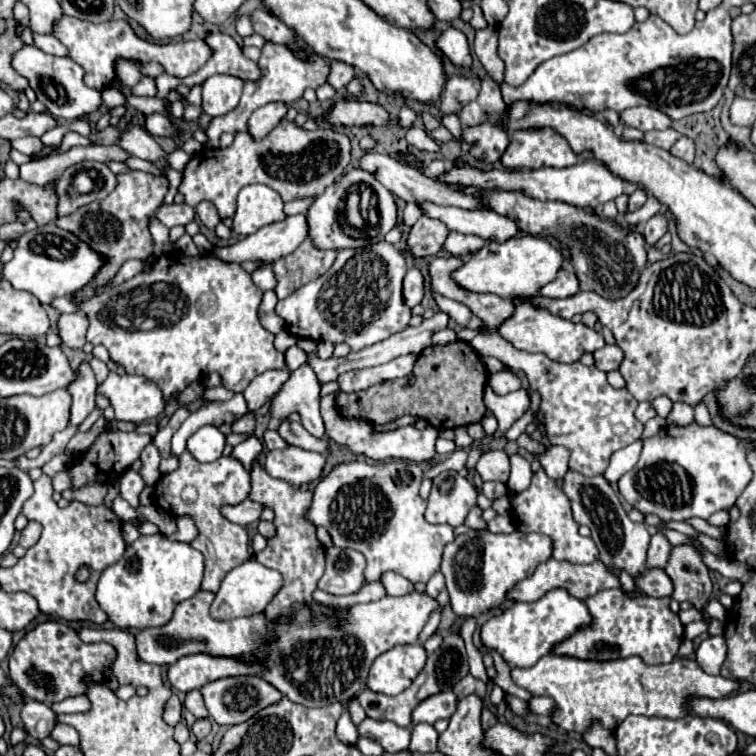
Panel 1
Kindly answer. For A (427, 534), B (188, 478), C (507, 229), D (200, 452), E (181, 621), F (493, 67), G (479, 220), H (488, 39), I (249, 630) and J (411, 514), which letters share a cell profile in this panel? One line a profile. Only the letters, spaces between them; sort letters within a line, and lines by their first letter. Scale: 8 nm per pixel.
A J
B
C G
D
E I
F H

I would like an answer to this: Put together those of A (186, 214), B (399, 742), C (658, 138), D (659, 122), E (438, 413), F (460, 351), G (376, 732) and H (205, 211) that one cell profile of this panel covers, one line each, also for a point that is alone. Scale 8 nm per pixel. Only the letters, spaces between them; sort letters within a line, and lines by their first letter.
A
B G
C
D
E F
H

